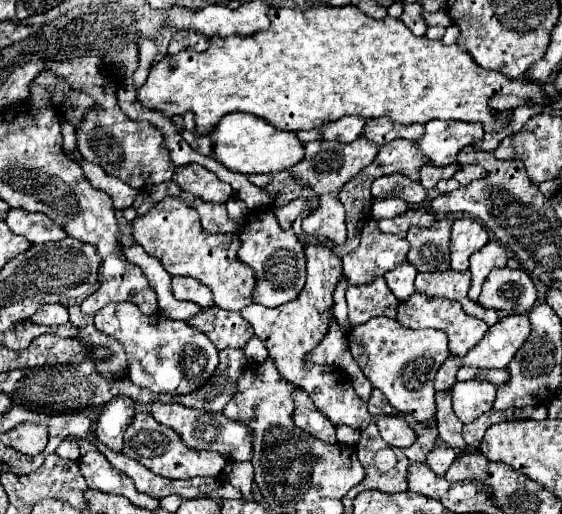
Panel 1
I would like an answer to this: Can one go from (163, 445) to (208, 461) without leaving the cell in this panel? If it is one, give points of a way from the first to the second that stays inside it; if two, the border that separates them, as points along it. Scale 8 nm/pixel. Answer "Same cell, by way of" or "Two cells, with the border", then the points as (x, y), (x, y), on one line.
Same cell, by way of (204, 463)

